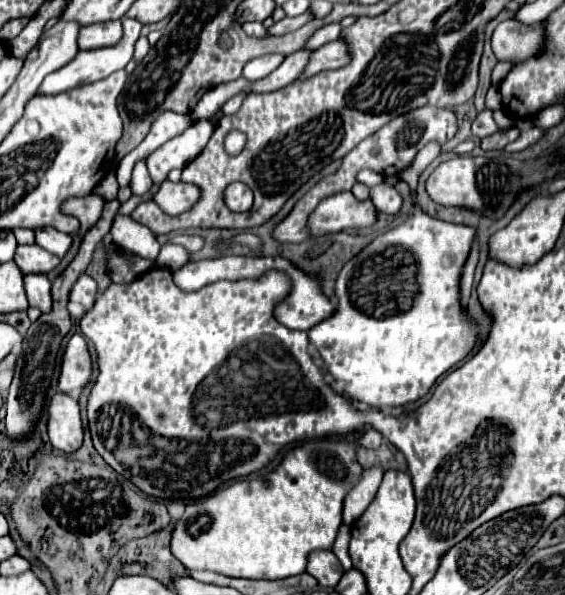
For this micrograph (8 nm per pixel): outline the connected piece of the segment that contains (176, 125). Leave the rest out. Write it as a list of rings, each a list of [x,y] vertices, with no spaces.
[[[163,111],[163,113],[155,119],[155,123],[151,125],[151,131],[149,131],[149,135],[143,139],[143,143],[121,159],[121,163],[119,163],[119,167],[117,167],[117,179],[123,177],[123,169],[133,169],[137,161],[147,159],[157,147],[161,147],[161,145],[167,143],[169,139],[181,135],[181,131],[189,129],[193,121],[195,121],[195,119],[193,119],[189,113],[177,115],[175,111]]]

